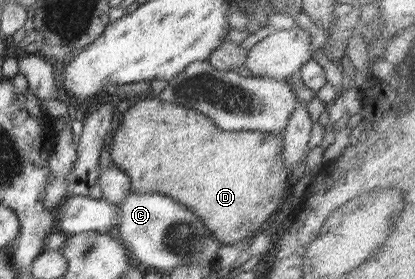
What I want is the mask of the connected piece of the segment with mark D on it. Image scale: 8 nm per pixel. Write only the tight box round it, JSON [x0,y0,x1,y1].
[107,98,290,245]

